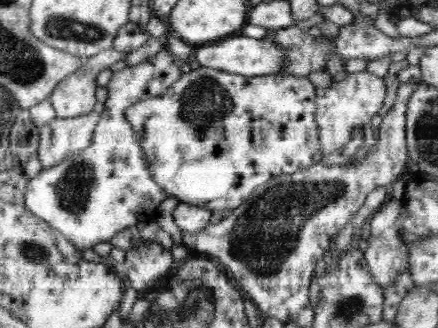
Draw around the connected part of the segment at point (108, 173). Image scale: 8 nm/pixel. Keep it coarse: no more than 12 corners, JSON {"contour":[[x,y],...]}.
{"contour":[[163,49],[112,74],[91,146],[29,180],[26,208],[80,250],[155,224],[125,110],[183,72]]}

